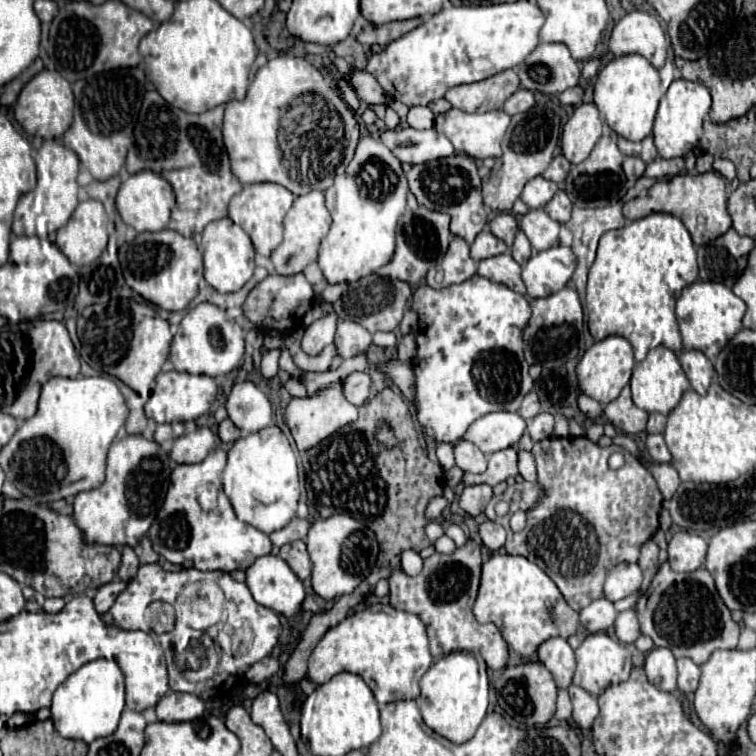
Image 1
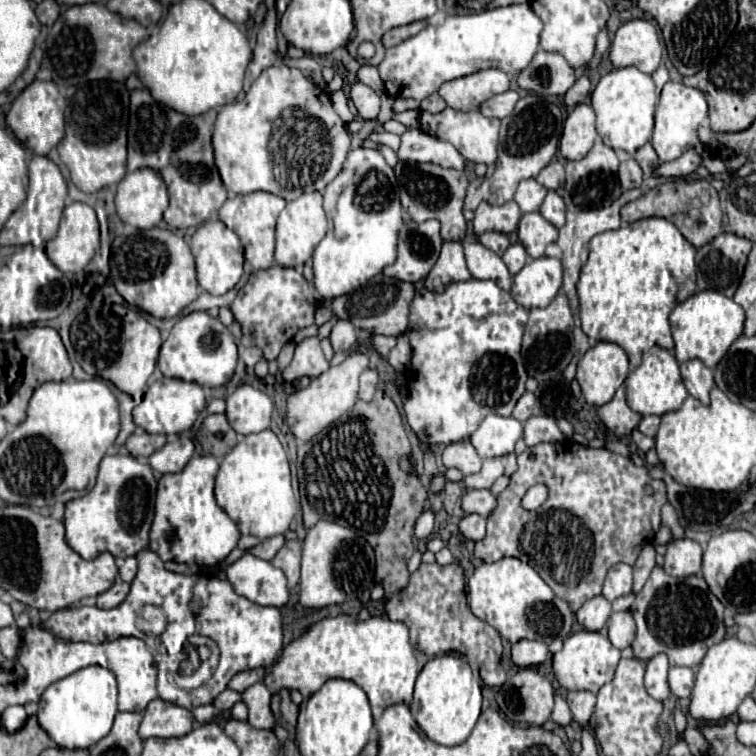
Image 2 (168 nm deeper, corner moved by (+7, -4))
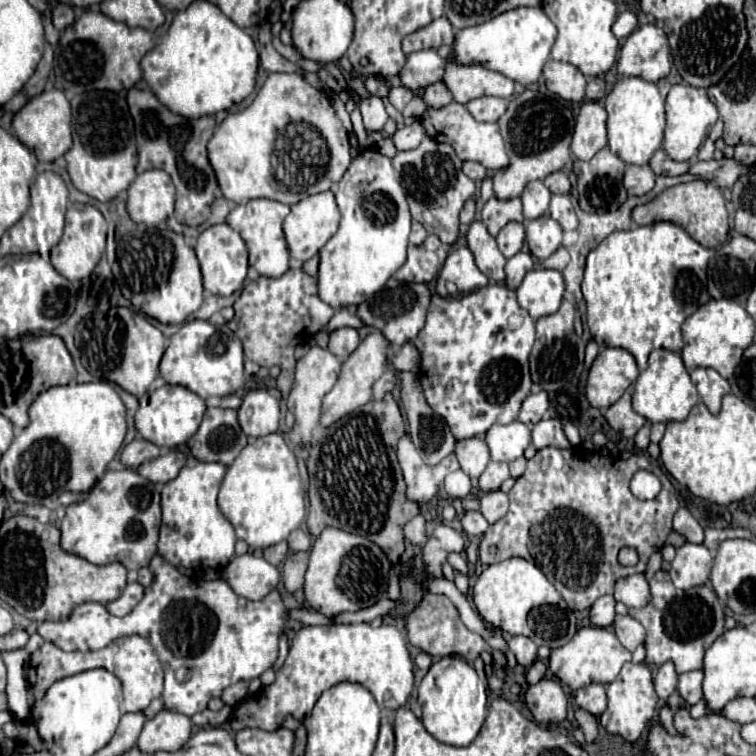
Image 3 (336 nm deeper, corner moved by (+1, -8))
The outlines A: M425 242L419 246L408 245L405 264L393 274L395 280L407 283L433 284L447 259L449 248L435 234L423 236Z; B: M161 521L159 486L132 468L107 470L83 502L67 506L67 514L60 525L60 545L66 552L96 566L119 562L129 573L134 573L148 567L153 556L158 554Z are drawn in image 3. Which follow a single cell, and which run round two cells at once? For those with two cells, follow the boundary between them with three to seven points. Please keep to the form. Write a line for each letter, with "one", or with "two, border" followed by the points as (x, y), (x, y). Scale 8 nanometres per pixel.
A: one
B: one

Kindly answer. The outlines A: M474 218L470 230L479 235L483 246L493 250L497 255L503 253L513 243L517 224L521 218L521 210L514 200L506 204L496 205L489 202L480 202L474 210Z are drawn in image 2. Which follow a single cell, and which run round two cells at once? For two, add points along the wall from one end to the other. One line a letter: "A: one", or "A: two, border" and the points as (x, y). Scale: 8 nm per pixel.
A: two, border (479, 235), (494, 229), (512, 236)

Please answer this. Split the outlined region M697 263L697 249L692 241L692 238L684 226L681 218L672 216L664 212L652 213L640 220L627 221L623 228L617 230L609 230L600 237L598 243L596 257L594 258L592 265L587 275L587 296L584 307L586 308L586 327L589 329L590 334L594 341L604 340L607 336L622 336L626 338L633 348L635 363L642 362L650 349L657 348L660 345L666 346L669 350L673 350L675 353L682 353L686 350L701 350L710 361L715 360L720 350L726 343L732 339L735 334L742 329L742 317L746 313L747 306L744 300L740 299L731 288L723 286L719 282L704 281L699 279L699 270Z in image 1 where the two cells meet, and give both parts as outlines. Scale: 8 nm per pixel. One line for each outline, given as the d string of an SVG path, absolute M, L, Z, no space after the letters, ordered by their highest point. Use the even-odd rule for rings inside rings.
M664 212L652 213L640 220L627 221L623 228L609 230L600 237L596 257L587 275L586 327L594 341L607 336L622 336L633 348L635 363L642 362L650 349L660 345L682 353L684 343L676 319L676 301L687 284L699 279L697 249L681 218Z
M698 279L682 288L676 301L676 319L686 350L701 350L710 361L715 360L720 350L742 329L742 317L747 306L731 288L719 282Z

